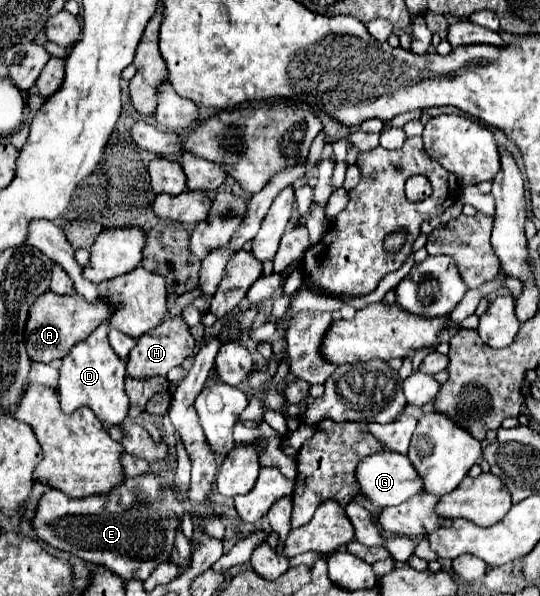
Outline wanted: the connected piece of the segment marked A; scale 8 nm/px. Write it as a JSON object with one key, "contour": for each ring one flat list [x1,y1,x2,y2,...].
{"contour":[[46,292,46,294,38,296,30,308,26,334,24,334,24,344,26,344,26,352,28,352,30,360,46,362,46,364,50,364,54,360,62,360,72,350,72,346,86,340,102,322,106,322,112,316,114,310,116,310,116,306,112,302,108,302,108,298,104,298,104,296,100,296,94,302,90,302,78,294,60,296,54,292]]}

